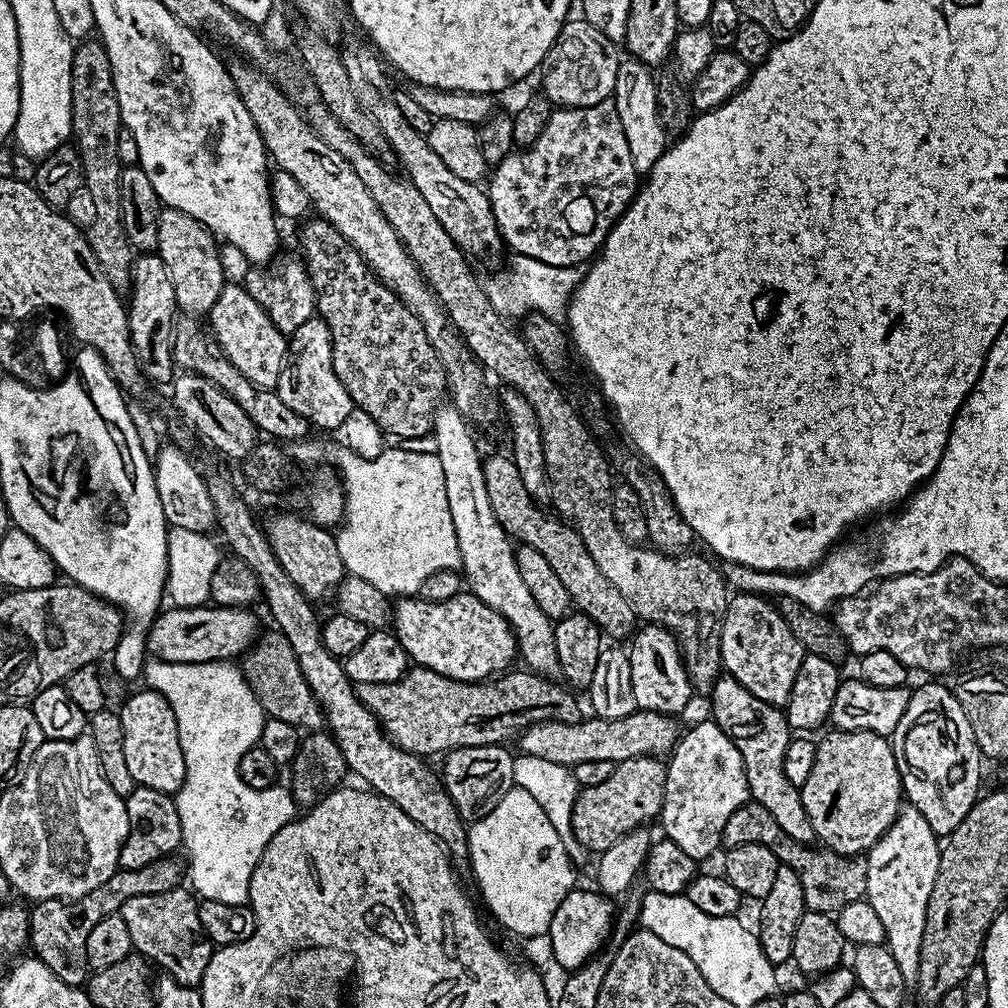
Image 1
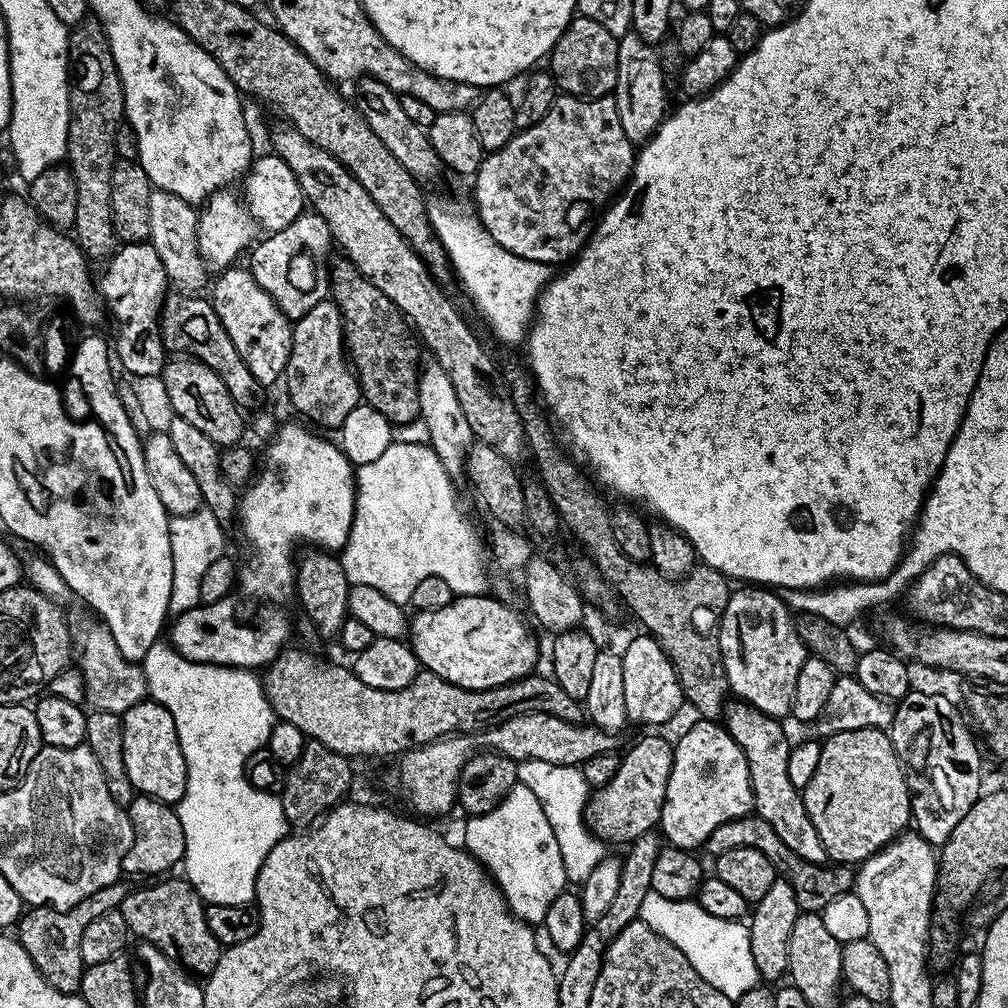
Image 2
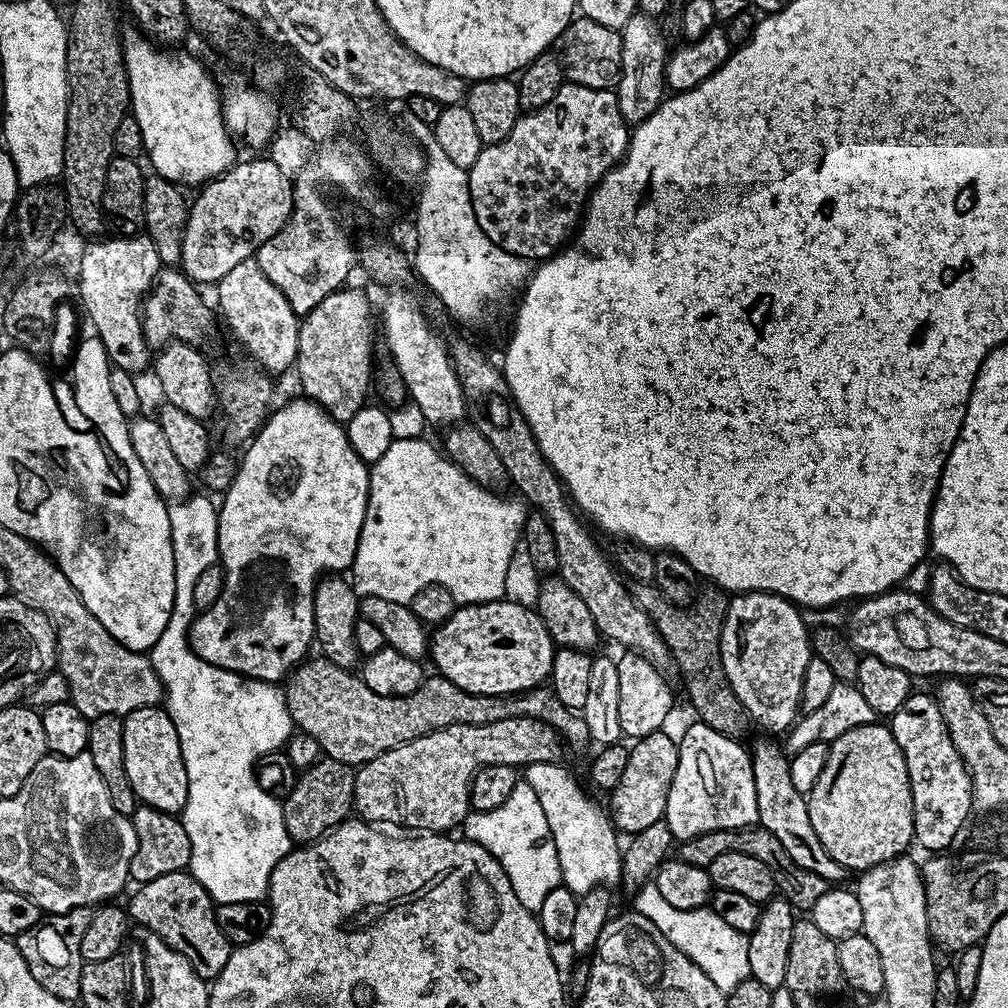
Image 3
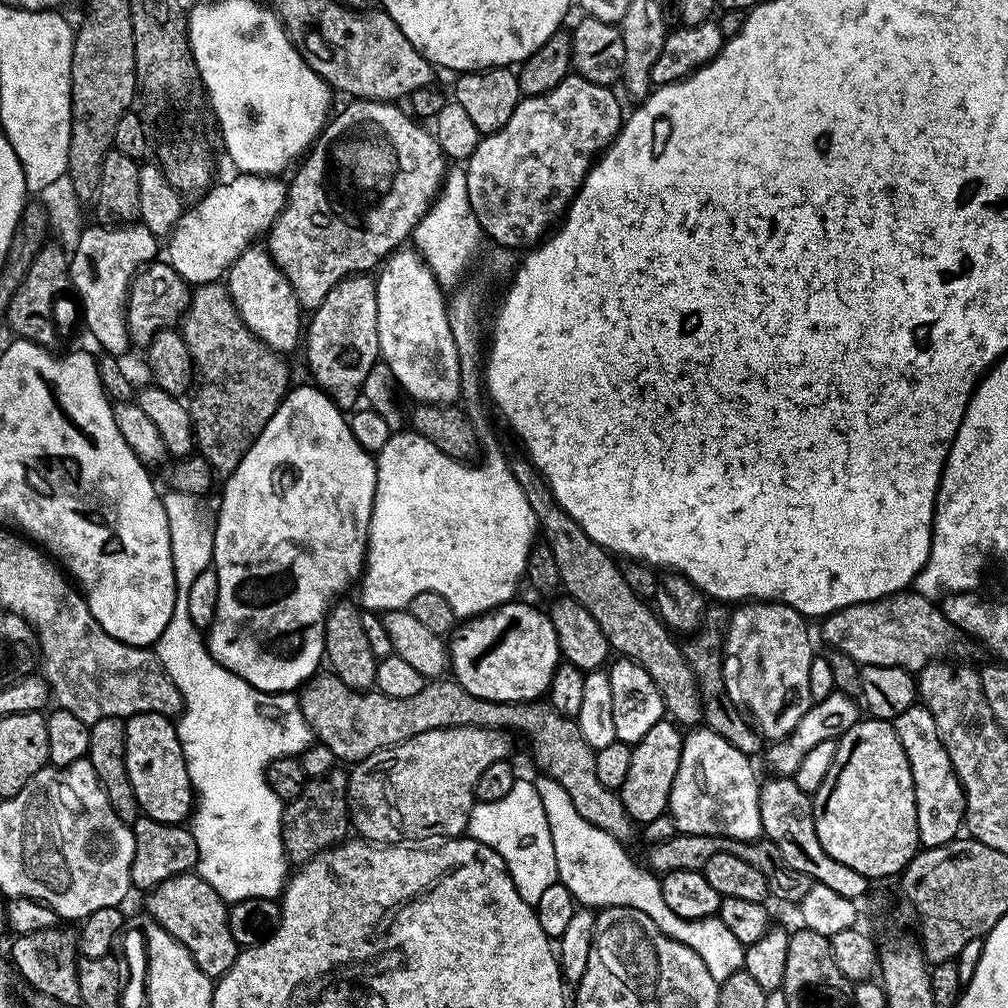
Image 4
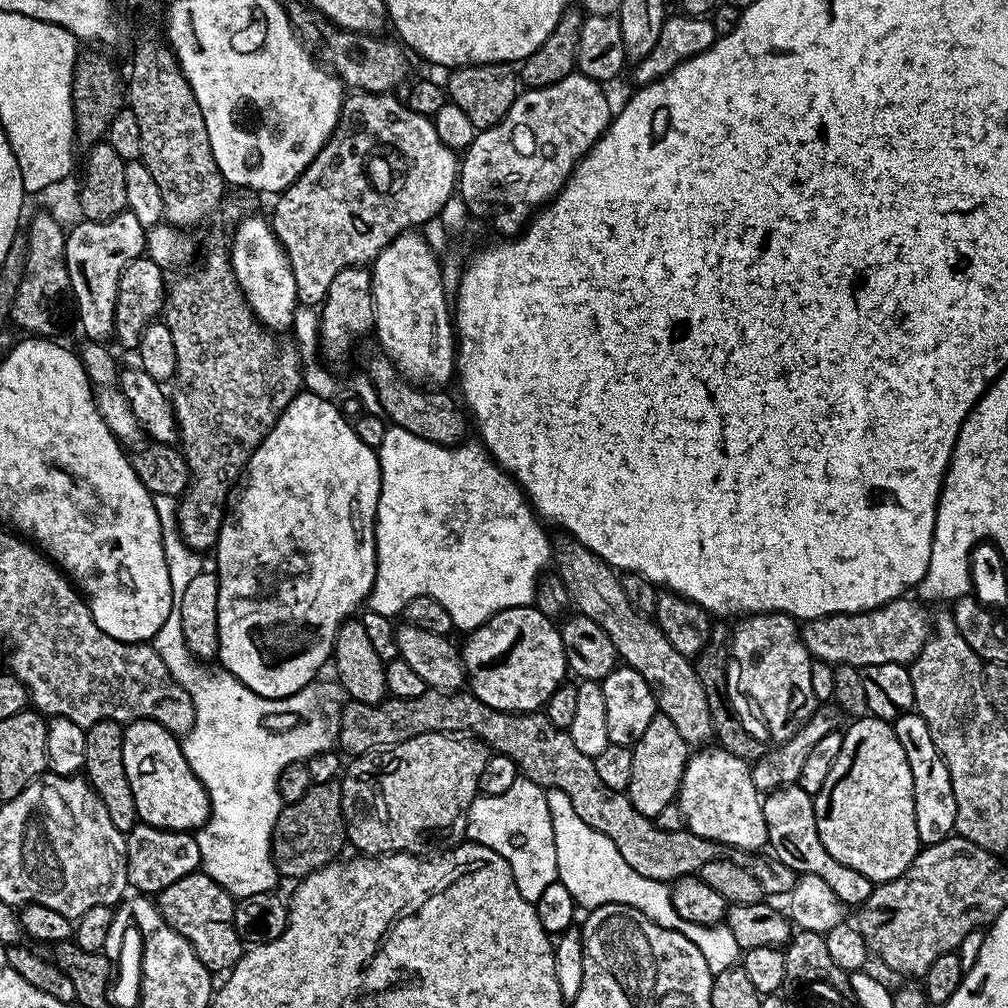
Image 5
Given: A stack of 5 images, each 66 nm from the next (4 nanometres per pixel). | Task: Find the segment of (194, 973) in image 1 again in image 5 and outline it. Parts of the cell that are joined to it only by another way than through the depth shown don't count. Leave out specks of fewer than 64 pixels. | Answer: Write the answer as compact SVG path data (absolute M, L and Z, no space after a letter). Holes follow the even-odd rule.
M203 870L186 874L186 878L178 878L178 882L172 882L170 886L163 888L155 897L154 903L170 927L178 930L178 934L182 934L182 938L186 938L192 943L202 966L206 966L209 972L213 974L227 973L244 956L246 945L234 926L236 900L225 888L218 886L218 882L214 882L214 878L207 876Z

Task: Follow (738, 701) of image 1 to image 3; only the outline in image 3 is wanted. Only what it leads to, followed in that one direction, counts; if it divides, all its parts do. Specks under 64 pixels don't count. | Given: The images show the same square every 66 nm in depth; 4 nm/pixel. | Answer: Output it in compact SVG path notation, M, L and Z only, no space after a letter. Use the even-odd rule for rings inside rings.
M764 738L756 745L751 745L750 755L754 770L754 790L758 798L759 827L770 830L778 842L782 842L782 850L802 866L802 870L810 870L813 874L822 874L830 882L840 882L846 876L846 869L830 858L830 854L818 842L818 834L814 834L814 825L810 823L808 802L805 793L794 790L794 782L790 782L789 757L785 749L775 744L775 739Z

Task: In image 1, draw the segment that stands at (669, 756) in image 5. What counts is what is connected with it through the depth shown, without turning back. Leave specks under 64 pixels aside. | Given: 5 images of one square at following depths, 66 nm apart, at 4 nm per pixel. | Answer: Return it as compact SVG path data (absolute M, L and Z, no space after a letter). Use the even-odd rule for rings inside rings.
M635 756L616 765L614 774L599 786L580 788L574 802L572 833L576 841L589 853L606 851L618 838L630 830L647 825L647 820L655 821L660 814L666 794L665 761L658 756Z

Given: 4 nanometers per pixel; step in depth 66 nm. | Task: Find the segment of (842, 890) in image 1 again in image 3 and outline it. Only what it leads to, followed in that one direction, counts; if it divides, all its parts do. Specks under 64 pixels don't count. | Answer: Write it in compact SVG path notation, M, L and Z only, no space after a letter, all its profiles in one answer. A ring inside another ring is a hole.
M759 826L714 830L710 834L698 834L689 840L679 841L678 858L682 862L690 862L690 866L702 866L708 869L710 862L714 862L714 858L719 858L721 854L730 854L730 850L738 850L738 854L750 854L753 858L766 862L766 866L770 866L774 874L777 893L792 903L793 909L810 910L814 902L818 902L818 898L822 898L822 894L826 894L829 890L830 881L822 878L822 874L802 870L802 866L798 866L798 862L794 862L794 858L790 858L790 854L782 850L782 842L778 842L778 838L770 834L770 830Z

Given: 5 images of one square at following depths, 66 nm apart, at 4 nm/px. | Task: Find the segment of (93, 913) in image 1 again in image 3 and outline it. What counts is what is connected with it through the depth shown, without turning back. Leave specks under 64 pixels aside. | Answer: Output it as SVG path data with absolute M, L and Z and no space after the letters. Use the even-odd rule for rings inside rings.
M75 908L69 912L48 914L30 930L15 937L22 958L26 958L26 966L34 978L38 978L38 986L50 990L54 998L62 998L73 1002L80 999L80 976L84 973L85 961L80 953L82 934L86 934L86 926L90 926L93 909Z

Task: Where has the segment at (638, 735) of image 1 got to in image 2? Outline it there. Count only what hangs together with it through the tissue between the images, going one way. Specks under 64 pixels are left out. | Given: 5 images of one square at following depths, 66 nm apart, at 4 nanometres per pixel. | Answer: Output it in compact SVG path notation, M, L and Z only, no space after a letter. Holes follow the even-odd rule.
M527 712L509 720L503 720L501 724L495 724L492 728L484 729L483 747L517 762L534 759L568 767L583 766L590 758L603 752L611 752L617 747L615 735L595 726L584 727L583 723L571 724L554 714Z

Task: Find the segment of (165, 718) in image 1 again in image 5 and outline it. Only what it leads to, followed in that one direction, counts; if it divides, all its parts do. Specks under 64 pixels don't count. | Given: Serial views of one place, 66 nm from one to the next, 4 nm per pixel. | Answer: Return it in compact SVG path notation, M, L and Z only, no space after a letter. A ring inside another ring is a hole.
M134 720L125 727L122 762L134 790L137 817L143 823L171 832L192 832L207 822L212 812L208 792L190 770L181 741L156 720Z

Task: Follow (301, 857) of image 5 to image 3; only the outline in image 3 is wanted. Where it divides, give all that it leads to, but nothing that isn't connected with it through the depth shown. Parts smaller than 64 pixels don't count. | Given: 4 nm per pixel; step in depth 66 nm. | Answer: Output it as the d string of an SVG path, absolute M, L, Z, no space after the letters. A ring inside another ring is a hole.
M329 756L303 769L296 777L294 790L290 790L290 794L282 800L288 837L300 846L311 844L349 819L354 812L355 781L356 768L353 765Z

